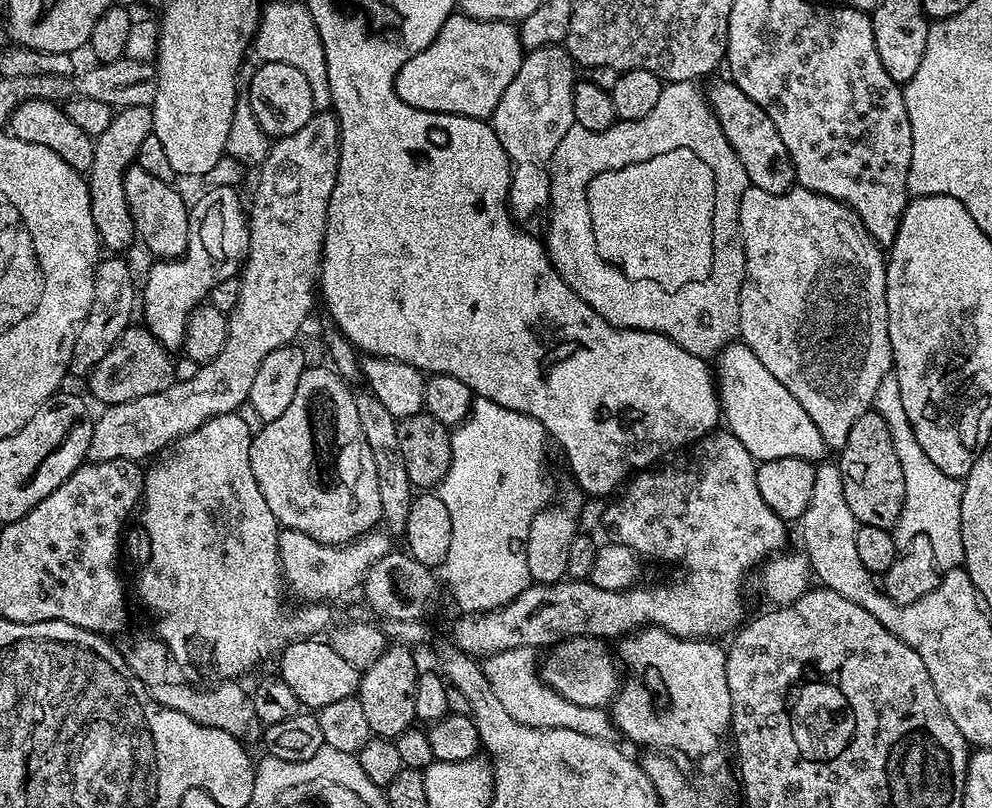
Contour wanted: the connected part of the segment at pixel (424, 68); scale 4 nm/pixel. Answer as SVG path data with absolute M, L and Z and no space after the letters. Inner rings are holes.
M463 14L449 16L434 42L423 45L404 65L396 68L396 93L402 102L427 112L445 112L455 116L469 116L487 121L502 94L518 74L526 50L520 44L520 34L515 23L506 20L475 20Z

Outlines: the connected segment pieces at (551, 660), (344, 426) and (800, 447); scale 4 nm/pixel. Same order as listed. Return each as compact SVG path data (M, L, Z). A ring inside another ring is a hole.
M579 636L551 645L538 664L541 680L578 706L607 709L620 690L622 668L613 649L611 652L604 644L607 643L595 636Z
M305 367L298 390L290 406L279 418L267 421L261 432L252 437L250 446L250 470L254 470L254 482L270 506L276 523L281 528L302 530L323 544L348 544L373 531L381 523L384 511L378 494L378 473L374 470L374 457L370 454L370 442L362 434L362 422L358 418L358 406L351 388L341 380L331 367Z
M733 342L717 352L714 375L720 393L723 423L727 431L733 432L738 442L750 450L757 462L774 458L802 458L813 462L825 459L826 445L822 434L818 434L818 426L814 426L810 414L802 410L798 398L794 398L794 394L790 394L790 390L786 390L786 386L762 366L758 354L754 354L750 346Z

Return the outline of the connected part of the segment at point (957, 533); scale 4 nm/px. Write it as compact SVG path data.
M891 376L882 378L878 385L878 394L874 394L872 408L882 418L886 418L886 426L890 426L890 438L894 446L894 454L898 454L898 463L902 465L902 478L906 478L906 494L902 514L896 519L894 535L897 545L908 544L914 538L925 536L930 538L930 547L934 549L934 562L937 568L947 570L961 567L964 563L962 550L962 490L963 483L957 477L942 474L934 462L926 455L926 450L918 446L918 438L914 438L914 430L910 426L910 418L906 418L906 410L902 407L902 390L898 390L898 382Z

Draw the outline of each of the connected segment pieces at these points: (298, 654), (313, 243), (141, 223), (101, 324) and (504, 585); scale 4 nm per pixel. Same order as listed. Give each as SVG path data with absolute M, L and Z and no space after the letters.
M320 638L293 640L278 657L280 679L294 690L294 698L305 709L319 710L322 706L330 706L330 702L338 702L347 696L356 696L361 673L350 662L344 661L332 648L331 643Z
M317 111L298 130L289 136L279 137L271 145L268 156L259 165L260 181L256 184L256 193L250 200L248 217L248 258L244 262L240 281L238 306L227 313L228 333L226 346L222 354L208 364L202 364L198 374L190 382L177 380L166 390L158 394L146 394L146 398L134 398L130 402L109 404L104 413L95 417L92 425L92 437L88 447L88 460L91 462L110 462L111 460L134 460L144 462L147 456L155 457L176 443L181 436L198 430L210 418L230 414L243 409L248 404L250 386L254 383L254 374L262 366L266 354L282 346L293 343L300 327L308 320L312 312L312 295L317 295L320 279L320 262L324 259L324 235L328 221L330 194L338 178L340 165L340 124L336 113Z
M133 164L126 170L124 175L124 185L126 186L126 202L130 206L130 214L136 223L136 234L139 243L145 244L150 251L160 260L170 260L178 256L183 256L188 241L188 213L190 211L189 201L184 201L184 196L169 181L162 178L154 178L146 170L142 170L140 164Z
M108 254L97 263L94 278L94 298L90 310L76 332L72 351L71 371L87 374L92 372L110 354L110 350L122 338L122 334L133 323L132 311L138 308L138 280L132 277L132 268L116 254Z
M479 398L472 401L472 412L461 424L455 425L451 429L452 433L452 457L450 458L450 470L446 478L438 485L438 495L442 502L446 502L446 511L450 513L450 554L446 554L446 562L442 565L442 580L448 583L448 588L452 591L452 596L456 599L456 604L464 614L479 614L481 612L492 612L495 608L501 608L509 604L522 590L530 586L532 575L530 566L526 566L526 542L530 534L530 522L546 507L549 507L552 496L552 480L548 477L548 444L546 433L542 425L534 418L530 418L521 412L506 410L506 406L498 406L498 402L481 400Z

